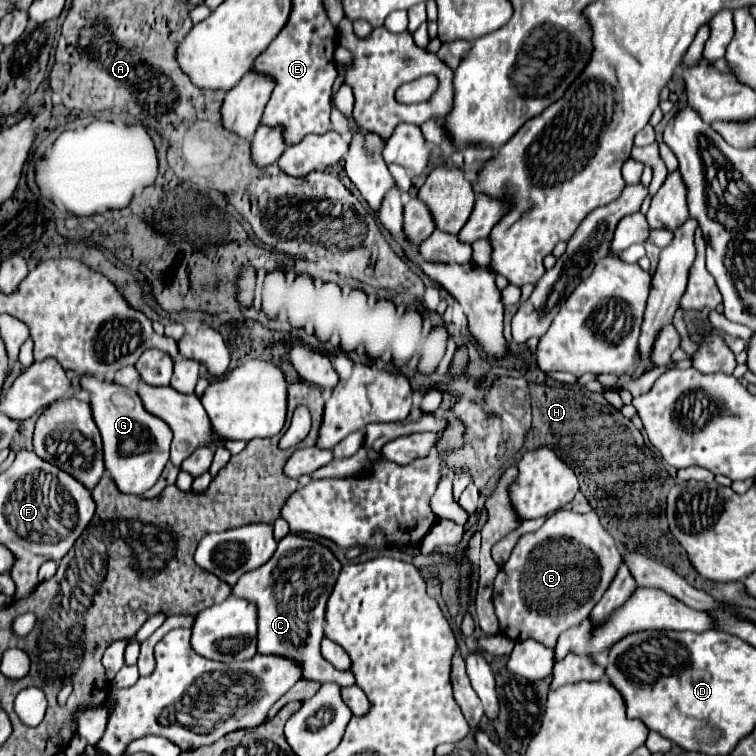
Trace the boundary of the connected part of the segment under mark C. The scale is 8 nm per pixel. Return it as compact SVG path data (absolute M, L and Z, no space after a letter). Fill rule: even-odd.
M289 533L287 537L283 537L279 541L277 551L273 553L273 557L265 565L245 573L237 581L237 585L233 587L233 597L253 601L259 609L259 653L265 653L265 655L279 653L279 655L297 659L303 665L303 677L305 679L313 679L313 681L319 681L319 683L335 681L341 687L351 687L351 685L355 685L353 673L337 671L329 661L325 661L321 657L321 651L319 651L319 645L321 645L321 639L323 639L325 603L327 603L331 589L333 589L333 585L339 577L339 571L341 571L341 563L325 545L321 545L315 539L307 539L307 537Z

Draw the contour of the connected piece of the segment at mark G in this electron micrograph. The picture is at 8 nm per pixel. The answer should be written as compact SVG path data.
M83 375L81 387L91 395L89 401L93 409L93 419L103 437L107 473L111 475L121 493L143 495L157 483L165 463L169 461L169 425L163 419L151 415L143 407L139 395L129 387L105 381L95 375Z

